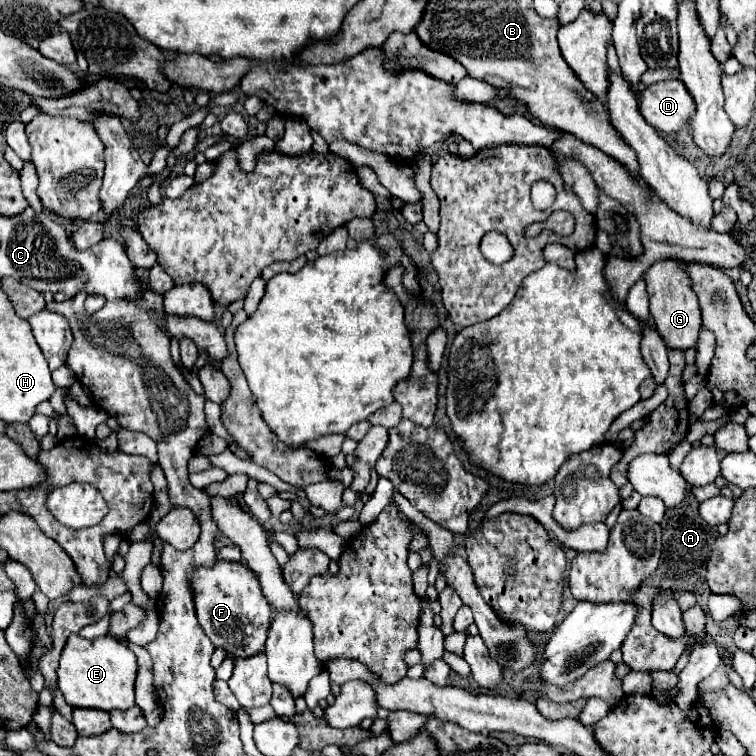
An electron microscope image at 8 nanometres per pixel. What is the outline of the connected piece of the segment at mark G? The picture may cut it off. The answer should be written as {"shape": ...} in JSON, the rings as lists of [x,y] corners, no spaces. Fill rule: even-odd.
{"shape":[[[660,260],[644,272],[644,280],[648,286],[648,294],[650,294],[650,316],[656,324],[658,334],[664,338],[666,346],[670,350],[682,350],[682,352],[696,346],[702,320],[700,320],[696,294],[692,292],[690,278],[684,270],[684,262]]]}

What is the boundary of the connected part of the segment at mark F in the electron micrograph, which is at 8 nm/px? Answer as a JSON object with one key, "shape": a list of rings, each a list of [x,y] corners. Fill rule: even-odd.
{"shape":[[[218,560],[212,568],[196,568],[192,590],[198,622],[216,648],[224,648],[234,658],[250,658],[264,650],[272,622],[272,606],[262,594],[258,576],[244,562]]]}

